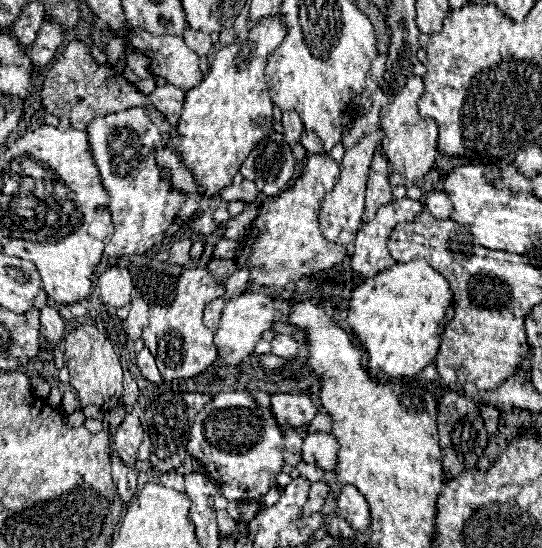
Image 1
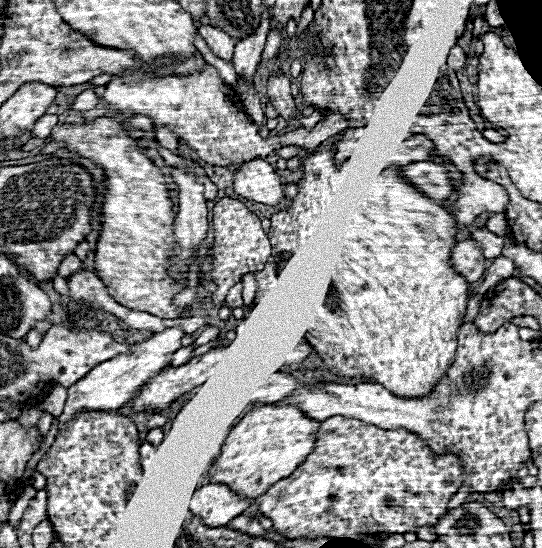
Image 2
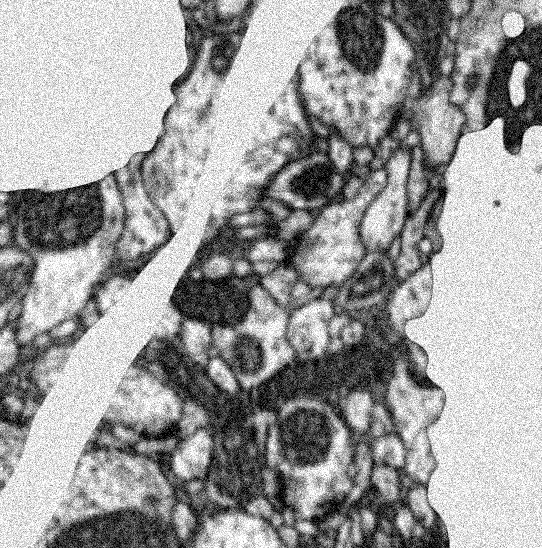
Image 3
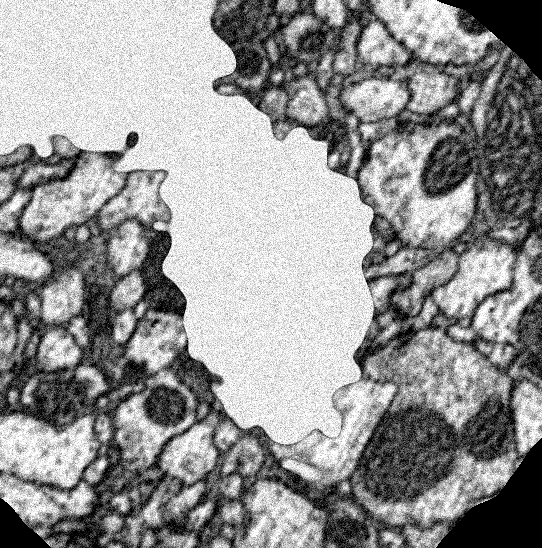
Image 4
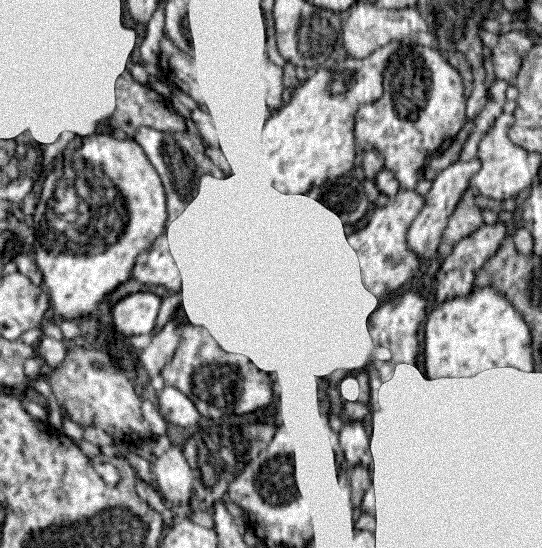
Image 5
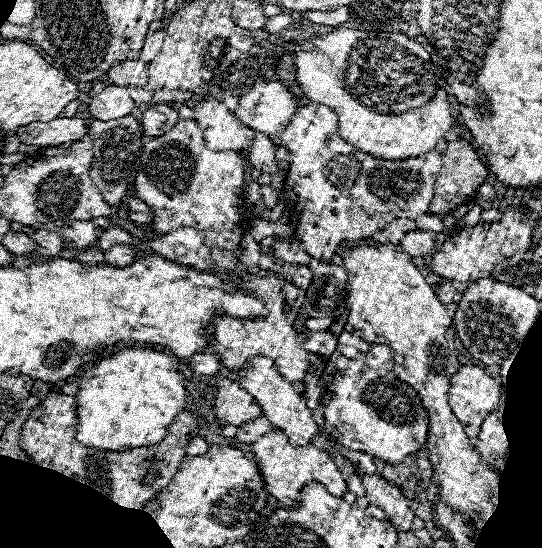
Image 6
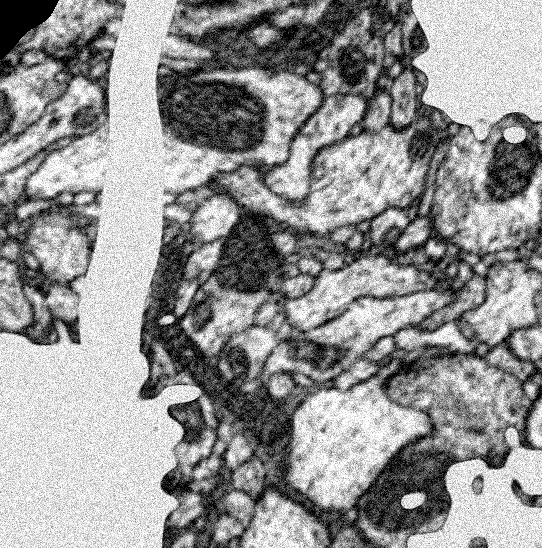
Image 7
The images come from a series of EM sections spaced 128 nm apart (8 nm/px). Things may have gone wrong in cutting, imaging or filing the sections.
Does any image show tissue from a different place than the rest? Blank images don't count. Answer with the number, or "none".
2

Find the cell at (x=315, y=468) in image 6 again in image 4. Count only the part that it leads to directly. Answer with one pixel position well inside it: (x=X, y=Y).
(x=485, y=268)

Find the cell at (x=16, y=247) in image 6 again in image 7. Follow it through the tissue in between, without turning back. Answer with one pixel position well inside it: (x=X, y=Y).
(x=238, y=505)

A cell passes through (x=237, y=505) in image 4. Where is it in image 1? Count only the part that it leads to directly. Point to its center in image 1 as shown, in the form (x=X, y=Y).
(x=311, y=473)

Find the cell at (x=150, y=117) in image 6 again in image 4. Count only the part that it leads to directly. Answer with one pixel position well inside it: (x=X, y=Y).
(x=123, y=328)

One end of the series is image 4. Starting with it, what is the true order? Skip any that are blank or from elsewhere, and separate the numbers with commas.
4, 7, 3, 1, 5, 6

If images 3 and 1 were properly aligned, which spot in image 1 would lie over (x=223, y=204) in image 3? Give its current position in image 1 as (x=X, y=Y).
(x=217, y=181)

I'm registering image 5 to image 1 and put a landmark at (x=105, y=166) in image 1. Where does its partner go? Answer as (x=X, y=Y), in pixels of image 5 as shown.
(x=166, y=187)

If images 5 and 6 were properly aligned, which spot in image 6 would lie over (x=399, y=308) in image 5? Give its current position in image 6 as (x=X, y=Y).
(x=187, y=323)

